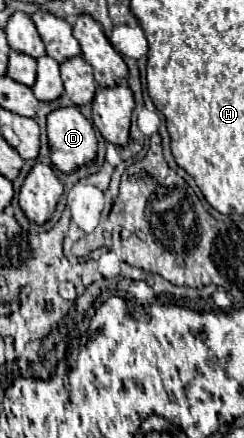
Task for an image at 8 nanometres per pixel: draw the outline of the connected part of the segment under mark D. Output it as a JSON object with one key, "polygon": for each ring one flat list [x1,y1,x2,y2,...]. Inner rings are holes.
{"polygon":[[74,105,48,115,48,141,50,159,62,173,72,173,96,157,94,127]]}

